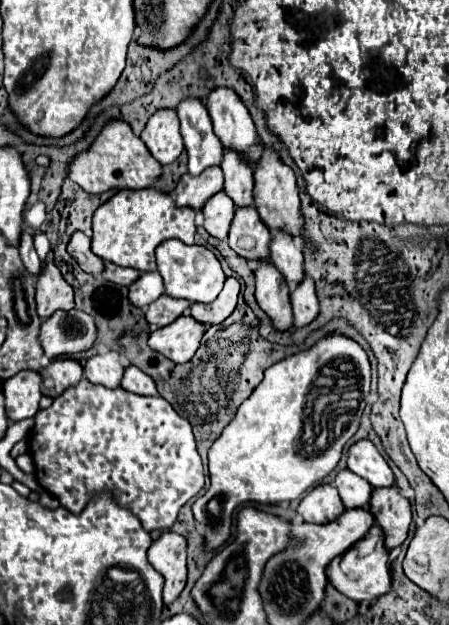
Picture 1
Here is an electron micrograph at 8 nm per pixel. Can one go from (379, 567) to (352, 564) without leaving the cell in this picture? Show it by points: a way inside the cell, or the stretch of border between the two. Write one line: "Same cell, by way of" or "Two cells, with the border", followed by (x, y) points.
Same cell, by way of (366, 576)

